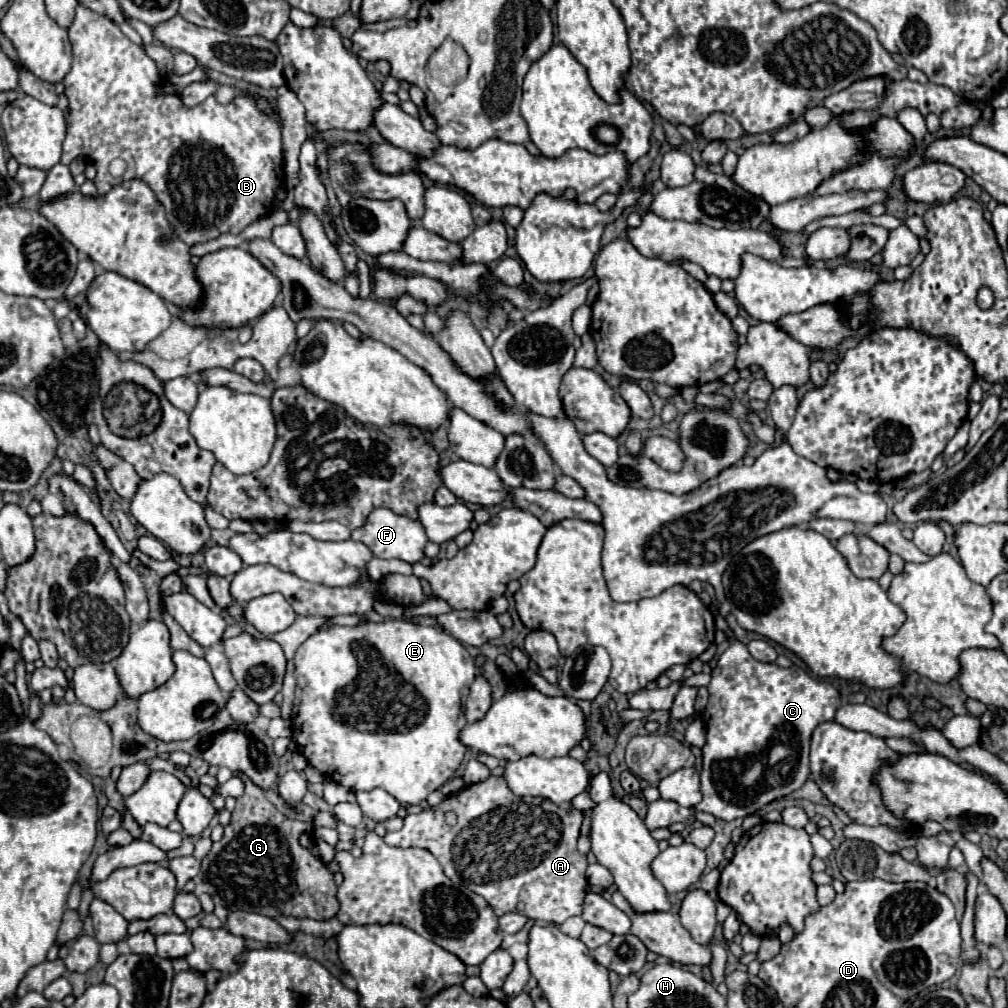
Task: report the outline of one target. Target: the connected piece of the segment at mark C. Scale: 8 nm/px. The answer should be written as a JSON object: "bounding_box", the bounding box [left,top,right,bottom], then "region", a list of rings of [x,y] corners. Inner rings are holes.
{"bounding_box":[695,636,841,820],"region":[[[733,636],[731,638],[731,644],[729,648],[721,654],[721,658],[717,660],[717,668],[713,670],[713,678],[711,678],[711,684],[707,686],[709,688],[709,702],[707,702],[707,708],[705,708],[705,714],[703,714],[703,720],[705,720],[705,726],[707,726],[707,746],[703,748],[703,772],[701,772],[701,786],[703,786],[703,800],[695,806],[697,810],[701,812],[709,812],[713,814],[715,818],[719,820],[735,820],[735,818],[745,818],[749,814],[759,814],[759,810],[773,802],[775,798],[783,798],[795,790],[799,790],[805,780],[809,778],[809,742],[811,742],[811,732],[813,728],[817,728],[817,724],[821,722],[829,722],[833,720],[835,716],[835,710],[841,706],[841,698],[839,698],[839,692],[823,682],[823,680],[817,680],[817,678],[811,678],[803,668],[797,668],[797,666],[791,666],[791,668],[779,668],[777,664],[765,664],[765,662],[759,662],[755,660],[747,646],[739,640],[735,640]]]}

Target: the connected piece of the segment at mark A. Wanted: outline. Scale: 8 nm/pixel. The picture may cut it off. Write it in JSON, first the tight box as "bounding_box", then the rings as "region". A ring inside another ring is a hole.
{"bounding_box":[385,776,589,924],"region":[[[489,776],[483,782],[465,786],[461,792],[447,796],[439,806],[427,808],[421,814],[405,816],[405,824],[397,832],[387,832],[385,842],[399,848],[425,848],[429,850],[445,870],[445,876],[455,886],[469,888],[483,896],[497,916],[519,912],[531,920],[543,920],[549,924],[561,924],[571,916],[581,916],[583,898],[589,890],[585,870],[587,856],[577,850],[579,828],[583,822],[581,810],[563,810],[549,800],[525,796],[519,798],[511,792],[503,776]],[[445,810],[457,814],[457,824],[445,824]]]}

